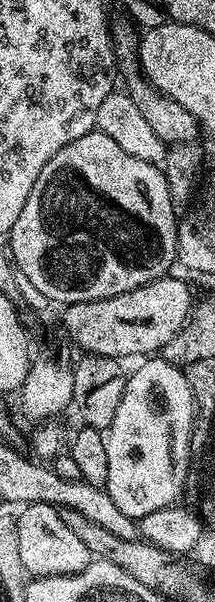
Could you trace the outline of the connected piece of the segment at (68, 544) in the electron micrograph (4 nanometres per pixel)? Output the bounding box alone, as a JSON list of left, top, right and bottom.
[16,503,95,577]

